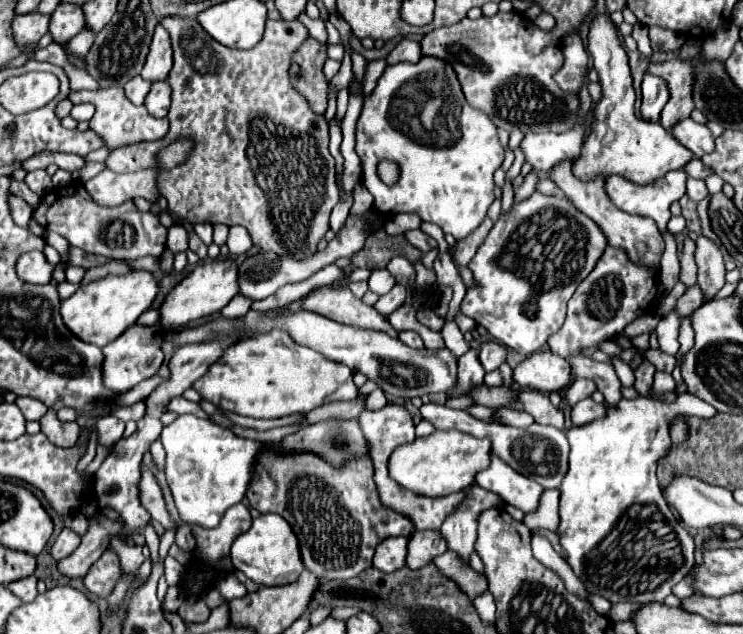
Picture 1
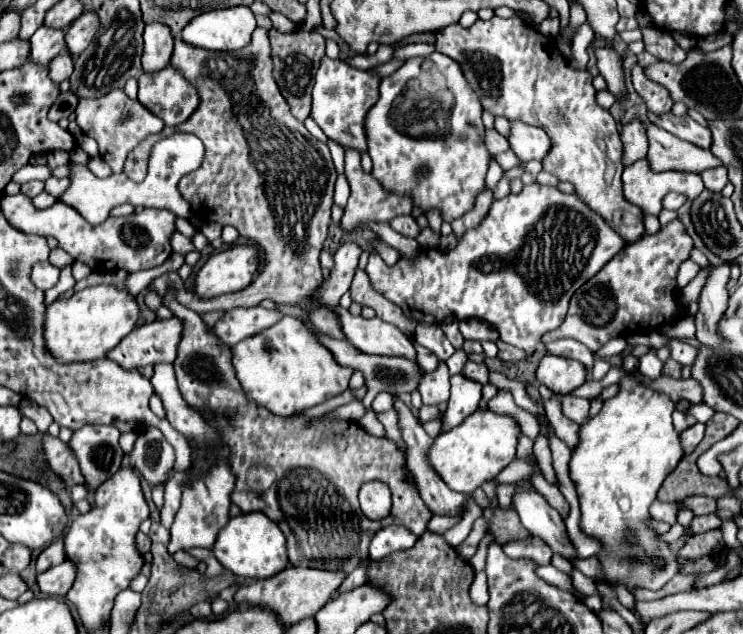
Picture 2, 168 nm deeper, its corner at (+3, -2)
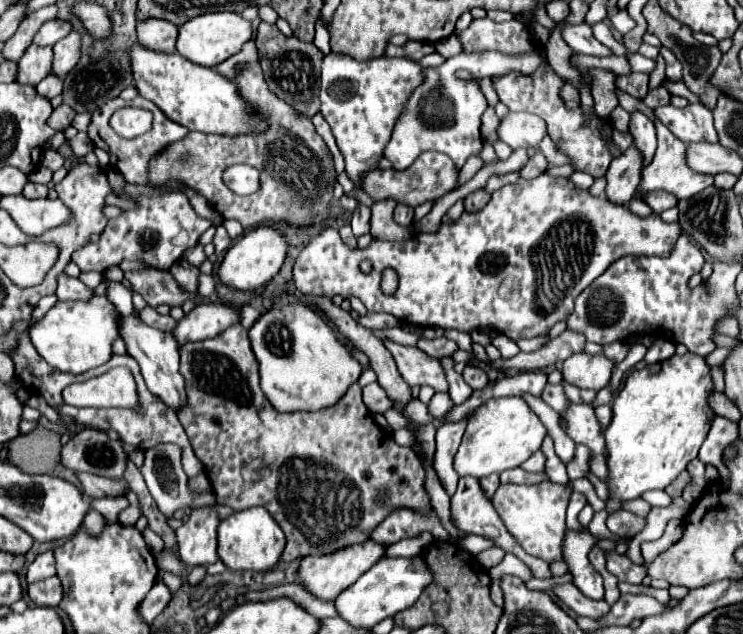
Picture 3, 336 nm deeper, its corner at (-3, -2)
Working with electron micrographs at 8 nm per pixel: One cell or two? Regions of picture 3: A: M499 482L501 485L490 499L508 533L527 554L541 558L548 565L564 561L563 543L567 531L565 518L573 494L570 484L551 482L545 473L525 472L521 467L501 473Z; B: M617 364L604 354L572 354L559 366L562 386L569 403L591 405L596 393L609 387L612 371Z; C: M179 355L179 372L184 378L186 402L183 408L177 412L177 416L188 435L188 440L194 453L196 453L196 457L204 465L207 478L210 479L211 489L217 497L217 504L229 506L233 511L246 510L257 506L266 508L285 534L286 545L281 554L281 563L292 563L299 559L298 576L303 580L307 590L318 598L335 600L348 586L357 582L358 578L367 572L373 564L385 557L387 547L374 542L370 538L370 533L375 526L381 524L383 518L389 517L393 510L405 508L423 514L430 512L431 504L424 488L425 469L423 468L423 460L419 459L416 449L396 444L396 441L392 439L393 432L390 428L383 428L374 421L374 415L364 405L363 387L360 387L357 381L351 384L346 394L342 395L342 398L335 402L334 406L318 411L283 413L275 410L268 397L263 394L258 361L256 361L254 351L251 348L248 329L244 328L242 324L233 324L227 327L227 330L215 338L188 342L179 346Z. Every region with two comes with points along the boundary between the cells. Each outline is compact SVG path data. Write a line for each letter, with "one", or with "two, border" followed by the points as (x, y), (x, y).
A: two, border (547, 479), (532, 484), (506, 483), (501, 485)
B: two, border (563, 379), (577, 387), (593, 389), (596, 392)
C: two, border (370, 538), (348, 544), (330, 553), (313, 553), (304, 556), (300, 560)

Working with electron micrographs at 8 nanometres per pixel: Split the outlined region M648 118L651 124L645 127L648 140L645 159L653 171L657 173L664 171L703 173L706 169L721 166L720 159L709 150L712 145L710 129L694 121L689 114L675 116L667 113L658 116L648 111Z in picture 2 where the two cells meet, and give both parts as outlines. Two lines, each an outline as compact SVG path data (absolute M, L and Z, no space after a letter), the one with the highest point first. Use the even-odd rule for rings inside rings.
M648 111L650 123L659 126L666 132L686 140L686 142L699 146L704 150L710 149L712 145L712 136L710 129L704 127L693 120L689 114L684 116L675 116L672 113L658 116L656 113Z
M655 124L645 127L648 151L645 156L653 171L681 171L703 173L706 169L721 166L720 159L709 149L686 142Z

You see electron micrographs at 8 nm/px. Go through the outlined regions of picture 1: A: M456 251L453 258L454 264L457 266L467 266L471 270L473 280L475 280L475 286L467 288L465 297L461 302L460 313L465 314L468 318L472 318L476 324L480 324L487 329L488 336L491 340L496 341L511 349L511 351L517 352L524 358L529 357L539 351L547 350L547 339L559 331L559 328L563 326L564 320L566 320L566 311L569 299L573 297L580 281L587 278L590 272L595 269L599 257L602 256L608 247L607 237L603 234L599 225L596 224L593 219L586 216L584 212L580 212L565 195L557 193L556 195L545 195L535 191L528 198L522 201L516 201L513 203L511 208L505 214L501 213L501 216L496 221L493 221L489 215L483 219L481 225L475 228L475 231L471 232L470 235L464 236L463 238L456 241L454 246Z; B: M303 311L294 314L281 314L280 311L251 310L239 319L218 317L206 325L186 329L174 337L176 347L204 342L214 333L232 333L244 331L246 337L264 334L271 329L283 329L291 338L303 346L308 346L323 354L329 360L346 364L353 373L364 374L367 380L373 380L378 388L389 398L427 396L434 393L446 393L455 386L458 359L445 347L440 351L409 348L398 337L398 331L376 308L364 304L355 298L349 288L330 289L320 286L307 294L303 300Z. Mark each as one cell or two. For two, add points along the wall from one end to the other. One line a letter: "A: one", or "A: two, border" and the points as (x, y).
A: two, border (494, 221), (480, 243), (466, 265)
B: two, border (303, 309), (314, 311), (346, 326), (364, 327), (397, 337)

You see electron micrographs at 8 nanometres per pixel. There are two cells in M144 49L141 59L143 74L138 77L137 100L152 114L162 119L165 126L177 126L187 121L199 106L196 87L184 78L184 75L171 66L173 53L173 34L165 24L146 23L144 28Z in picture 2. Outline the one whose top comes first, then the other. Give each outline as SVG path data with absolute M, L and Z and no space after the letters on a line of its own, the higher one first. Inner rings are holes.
M146 23L144 28L144 49L141 59L143 73L154 73L171 65L173 34L165 24Z
M171 65L151 74L143 73L137 82L137 100L162 119L165 126L187 121L199 106L196 87Z

